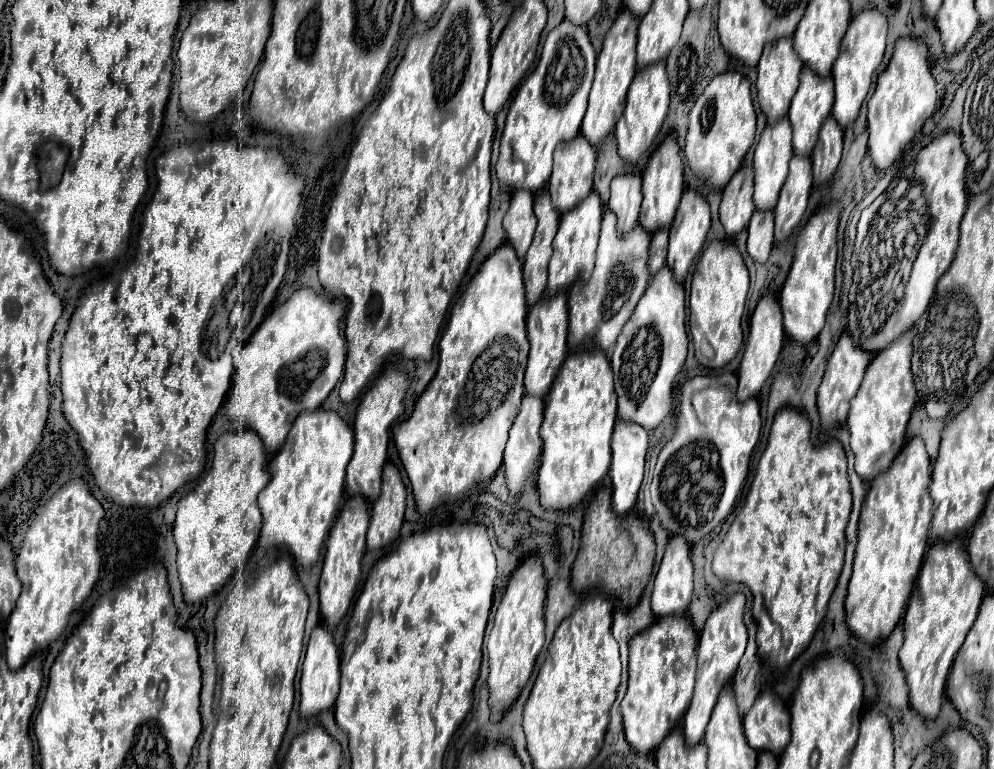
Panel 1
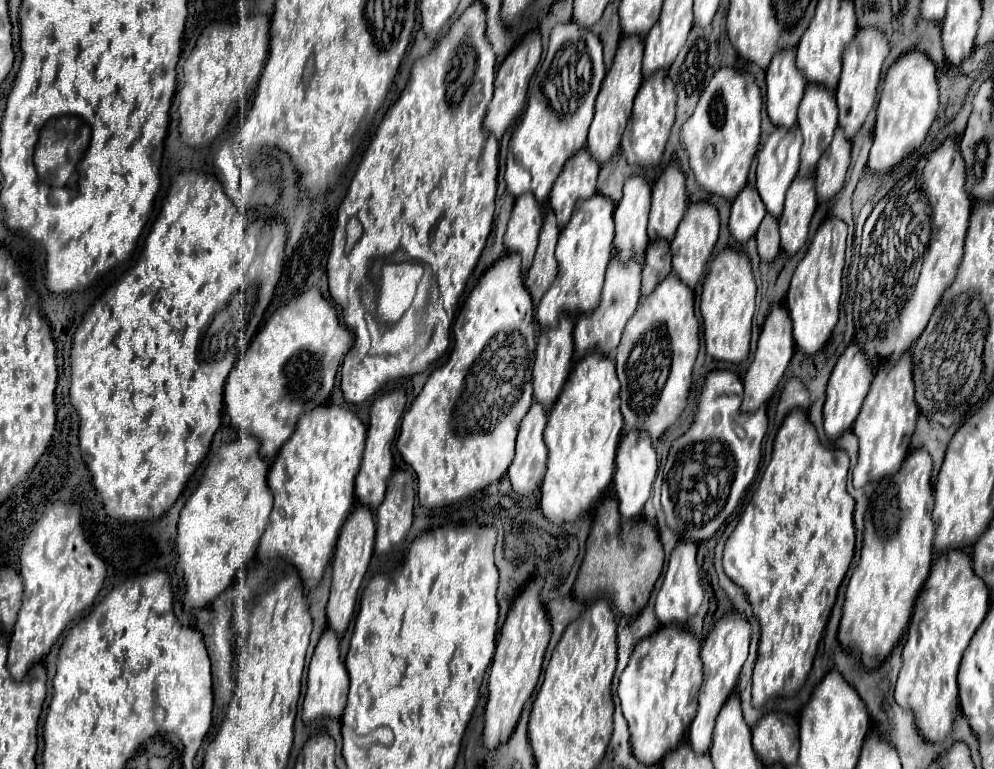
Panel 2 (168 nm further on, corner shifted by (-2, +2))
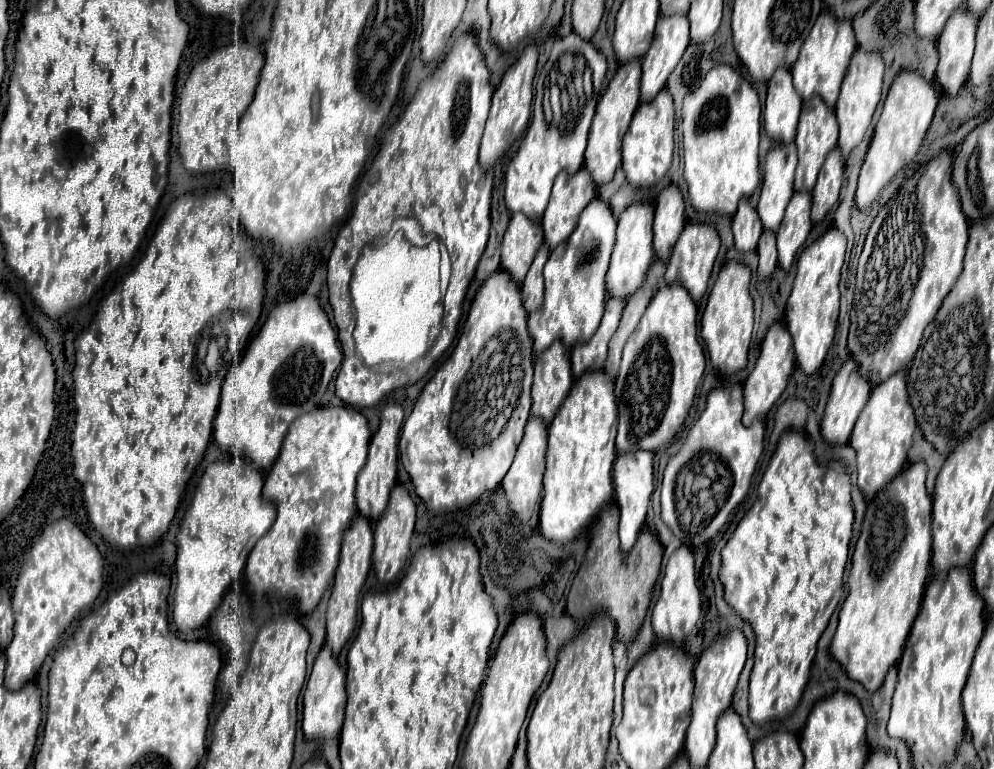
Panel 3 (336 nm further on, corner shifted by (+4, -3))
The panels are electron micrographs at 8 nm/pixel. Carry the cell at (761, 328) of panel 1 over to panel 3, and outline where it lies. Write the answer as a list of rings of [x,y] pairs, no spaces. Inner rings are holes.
[[[773,323],[761,343],[761,353],[759,359],[755,363],[755,369],[749,373],[745,385],[743,385],[743,423],[745,427],[749,427],[749,423],[755,417],[765,417],[769,413],[769,409],[773,407],[773,403],[779,399],[779,395],[783,393],[789,375],[793,373],[795,367],[795,351],[793,351],[793,341],[789,331],[785,329],[783,323]]]

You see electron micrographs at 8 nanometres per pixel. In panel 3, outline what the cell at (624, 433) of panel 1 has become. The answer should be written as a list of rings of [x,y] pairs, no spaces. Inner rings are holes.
[[[635,451],[635,453],[621,453],[613,463],[613,483],[615,483],[615,497],[621,509],[619,521],[619,539],[621,551],[629,551],[637,541],[639,529],[645,523],[649,497],[653,493],[653,453],[649,451]]]

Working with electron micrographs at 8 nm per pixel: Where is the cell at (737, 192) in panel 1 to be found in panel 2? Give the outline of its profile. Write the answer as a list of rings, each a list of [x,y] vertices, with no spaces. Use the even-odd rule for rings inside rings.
[[[745,186],[745,190],[741,190],[741,194],[735,198],[731,206],[731,220],[729,220],[731,236],[737,242],[747,242],[749,238],[755,236],[765,214],[767,210],[757,188]]]

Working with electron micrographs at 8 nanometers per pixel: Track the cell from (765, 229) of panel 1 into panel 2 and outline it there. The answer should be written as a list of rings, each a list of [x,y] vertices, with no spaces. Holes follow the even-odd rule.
[[[767,214],[767,218],[763,218],[755,238],[757,238],[761,260],[771,262],[779,254],[779,224],[771,214]]]

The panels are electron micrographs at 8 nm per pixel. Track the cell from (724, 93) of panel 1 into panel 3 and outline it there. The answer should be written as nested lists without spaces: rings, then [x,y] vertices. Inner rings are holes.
[[[729,65],[713,67],[699,89],[689,93],[681,109],[683,127],[683,161],[689,197],[697,211],[733,215],[741,197],[749,197],[761,183],[759,171],[759,129],[761,129],[761,103],[757,91]]]

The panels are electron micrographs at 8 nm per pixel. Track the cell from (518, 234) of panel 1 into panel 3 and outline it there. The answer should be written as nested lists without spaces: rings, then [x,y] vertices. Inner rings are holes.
[[[513,213],[501,241],[501,265],[505,271],[511,273],[511,277],[515,277],[517,283],[525,279],[541,243],[541,225],[531,221],[527,215]]]

